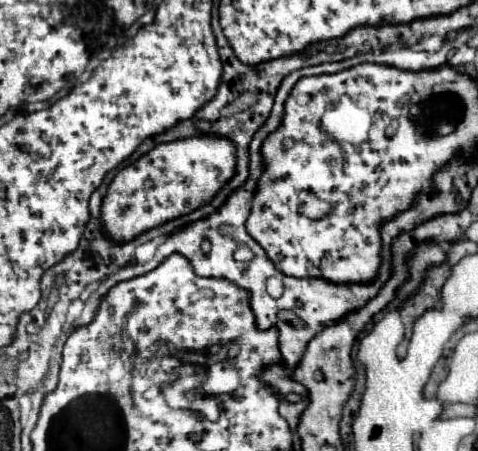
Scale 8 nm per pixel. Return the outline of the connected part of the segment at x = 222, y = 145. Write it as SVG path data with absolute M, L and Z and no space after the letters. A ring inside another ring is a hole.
M195 135L187 139L177 139L171 143L159 143L149 153L145 153L139 161L133 165L123 167L113 183L109 185L109 191L101 203L101 227L107 239L113 239L115 243L127 243L135 237L147 233L153 227L159 227L167 221L173 221L181 215L187 215L201 207L203 203L211 203L211 199L223 189L225 183L229 183L235 177L237 167L237 147L229 137L221 135Z

